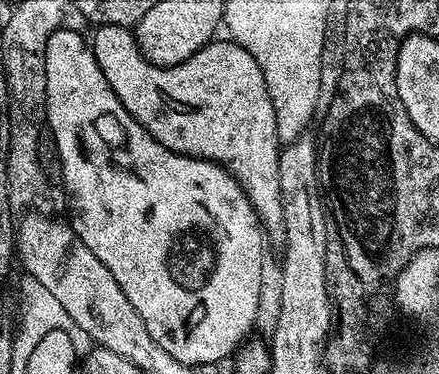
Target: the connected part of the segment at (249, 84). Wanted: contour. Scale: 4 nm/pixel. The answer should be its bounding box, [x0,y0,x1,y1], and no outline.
[89,25,283,234]

